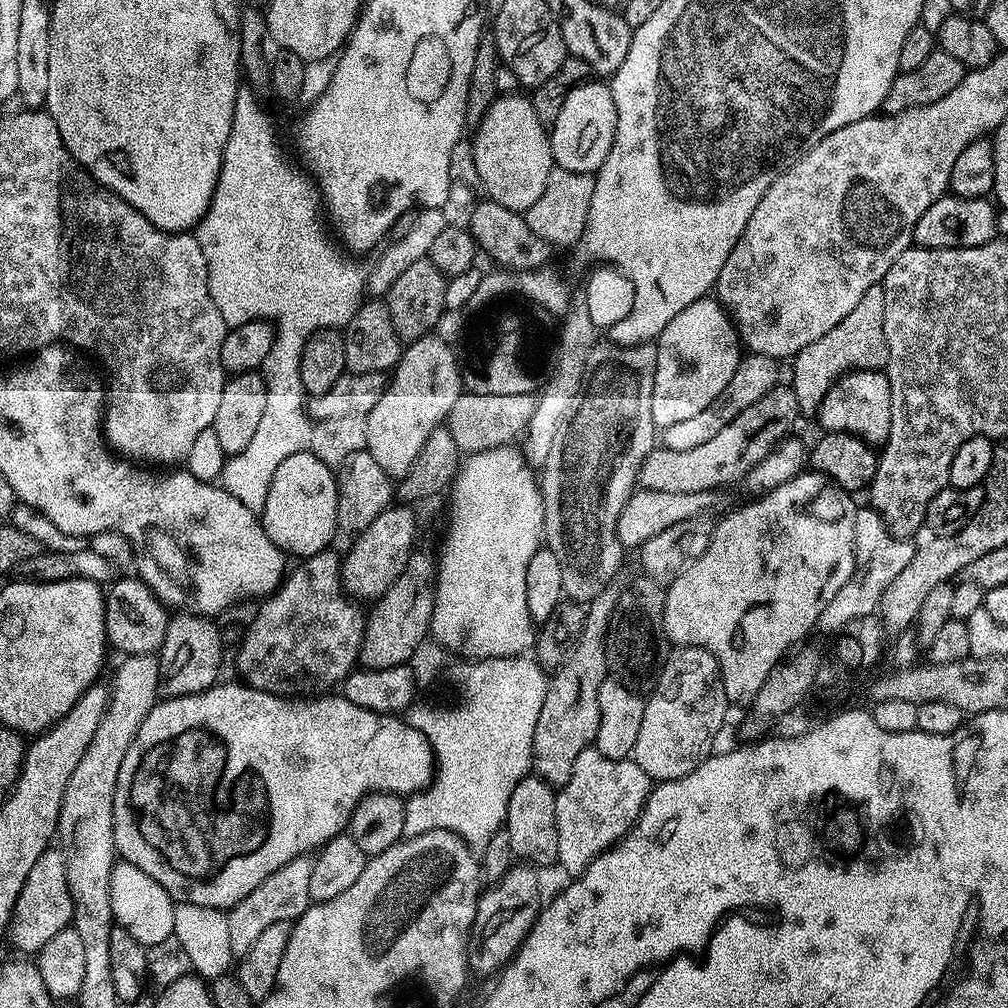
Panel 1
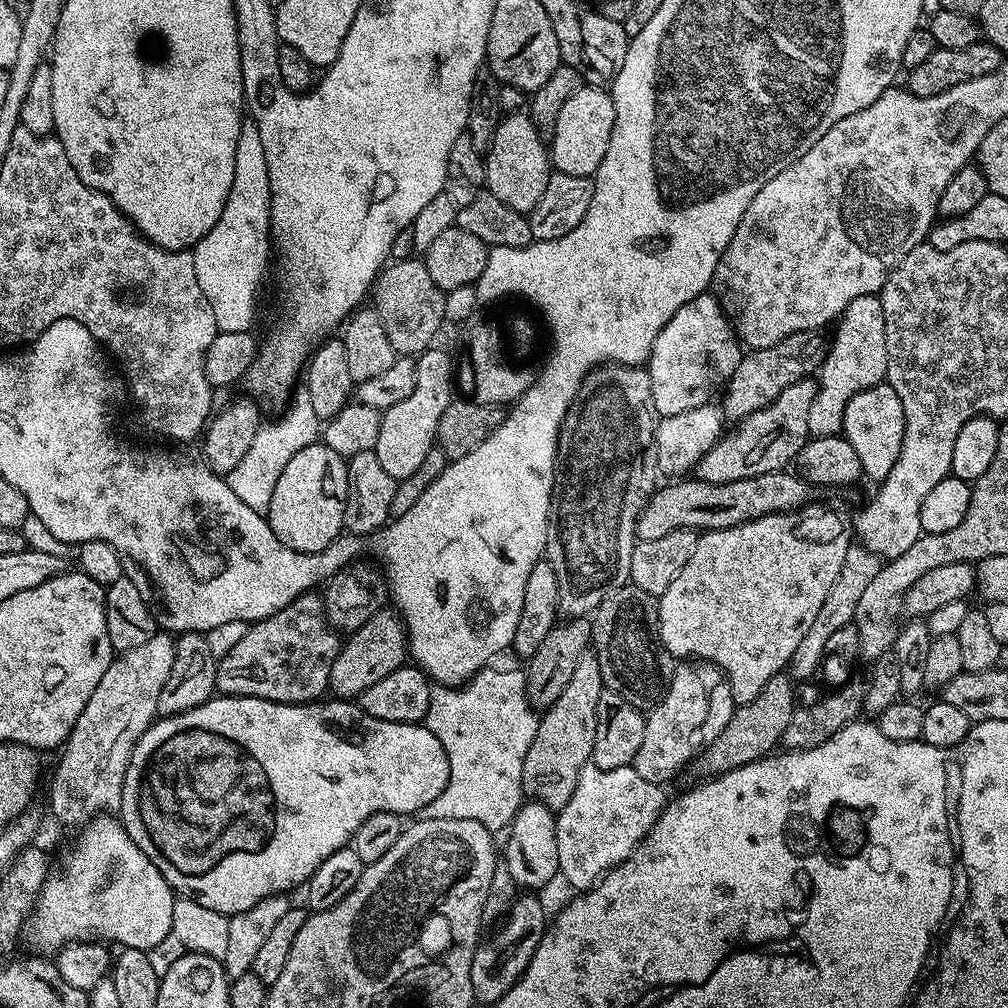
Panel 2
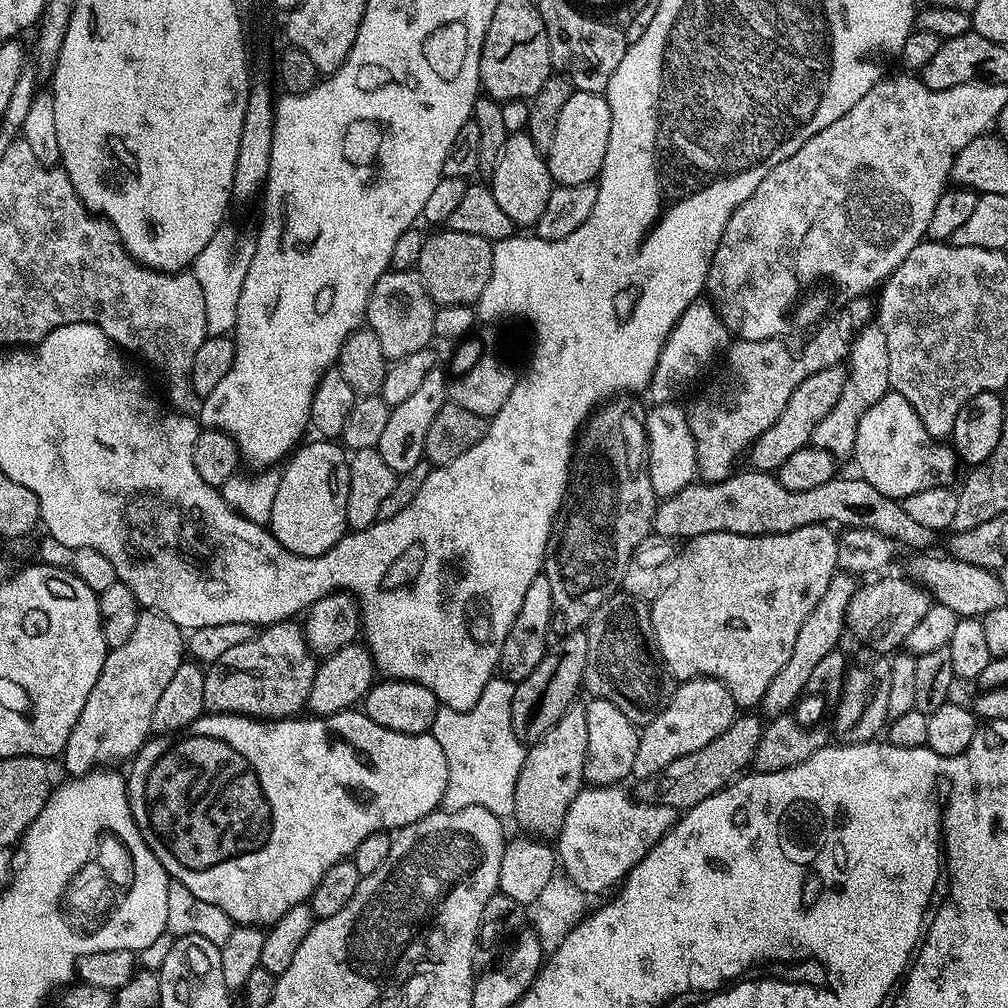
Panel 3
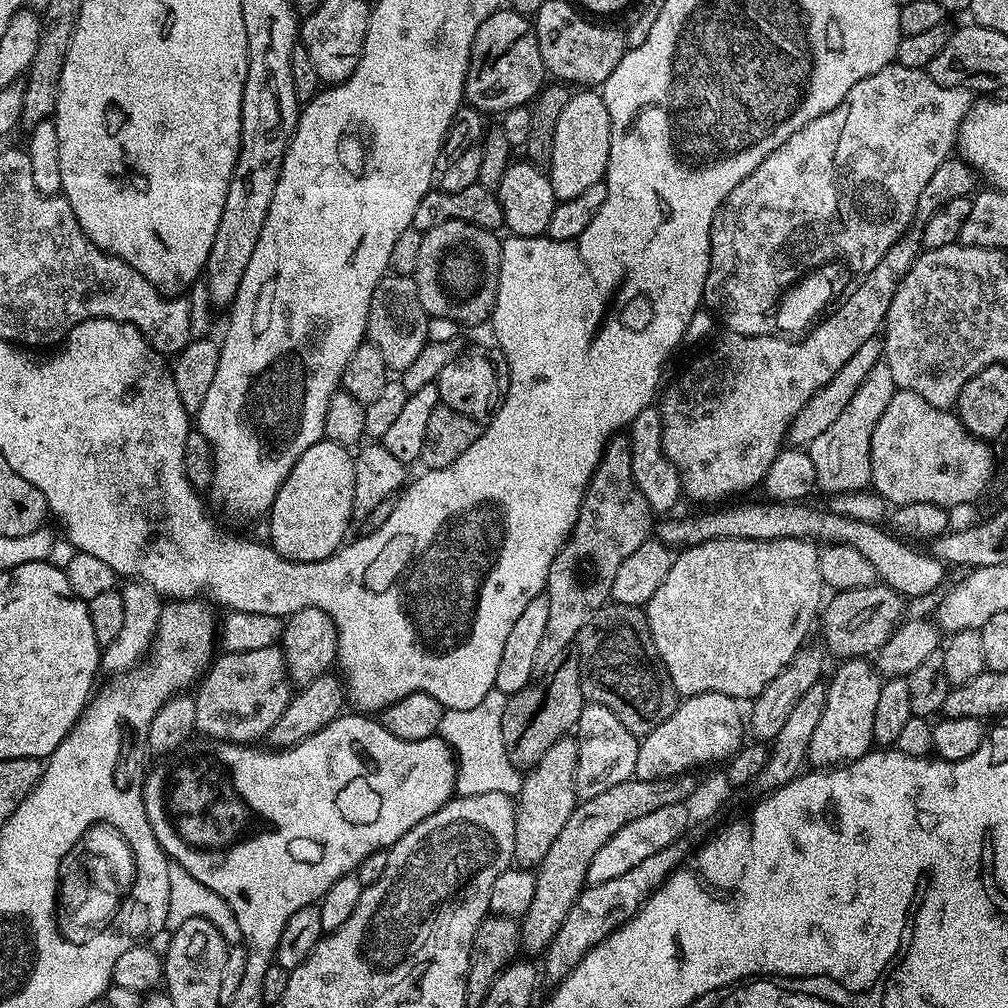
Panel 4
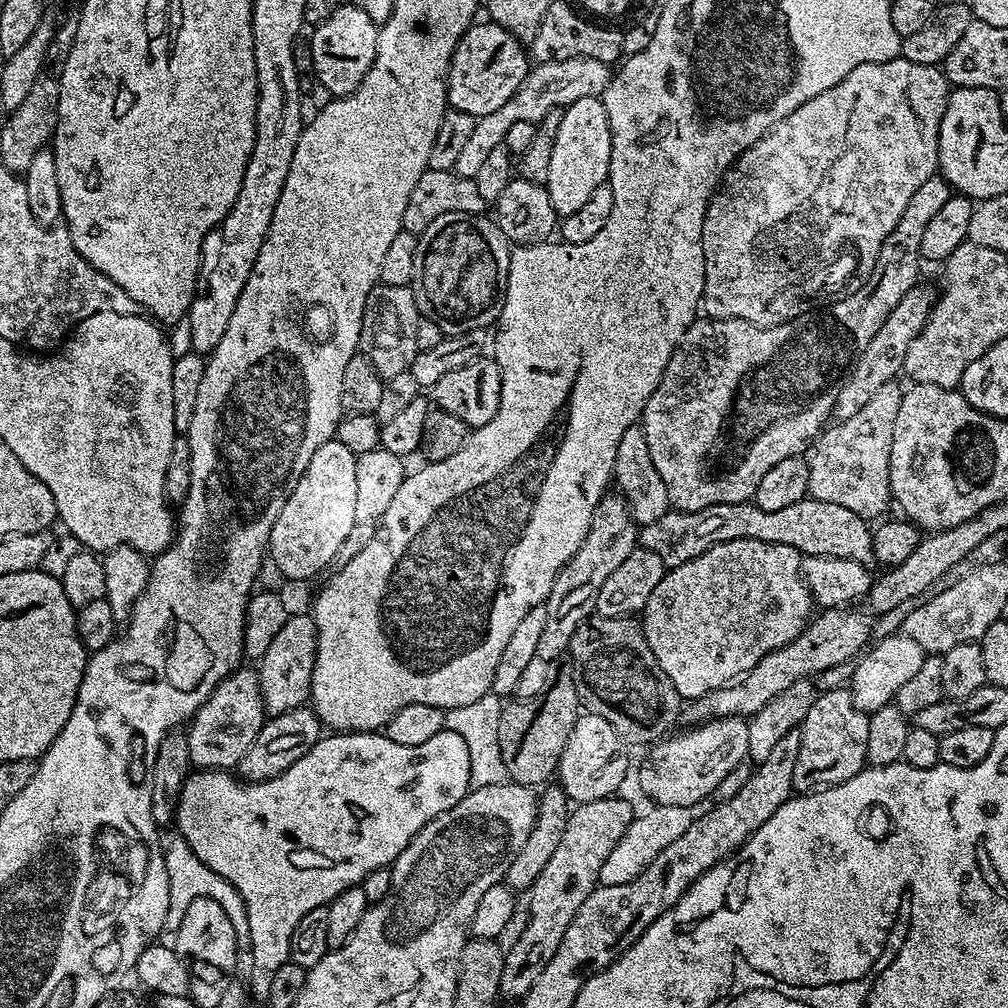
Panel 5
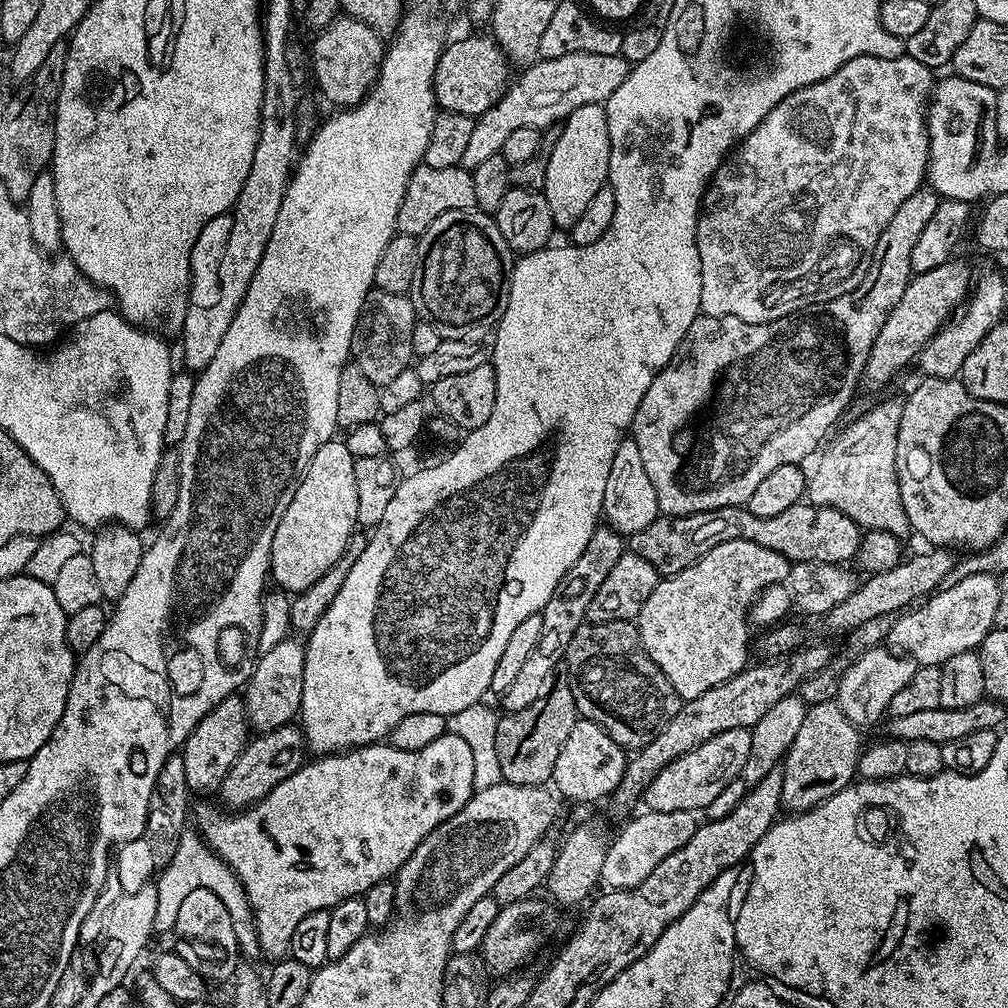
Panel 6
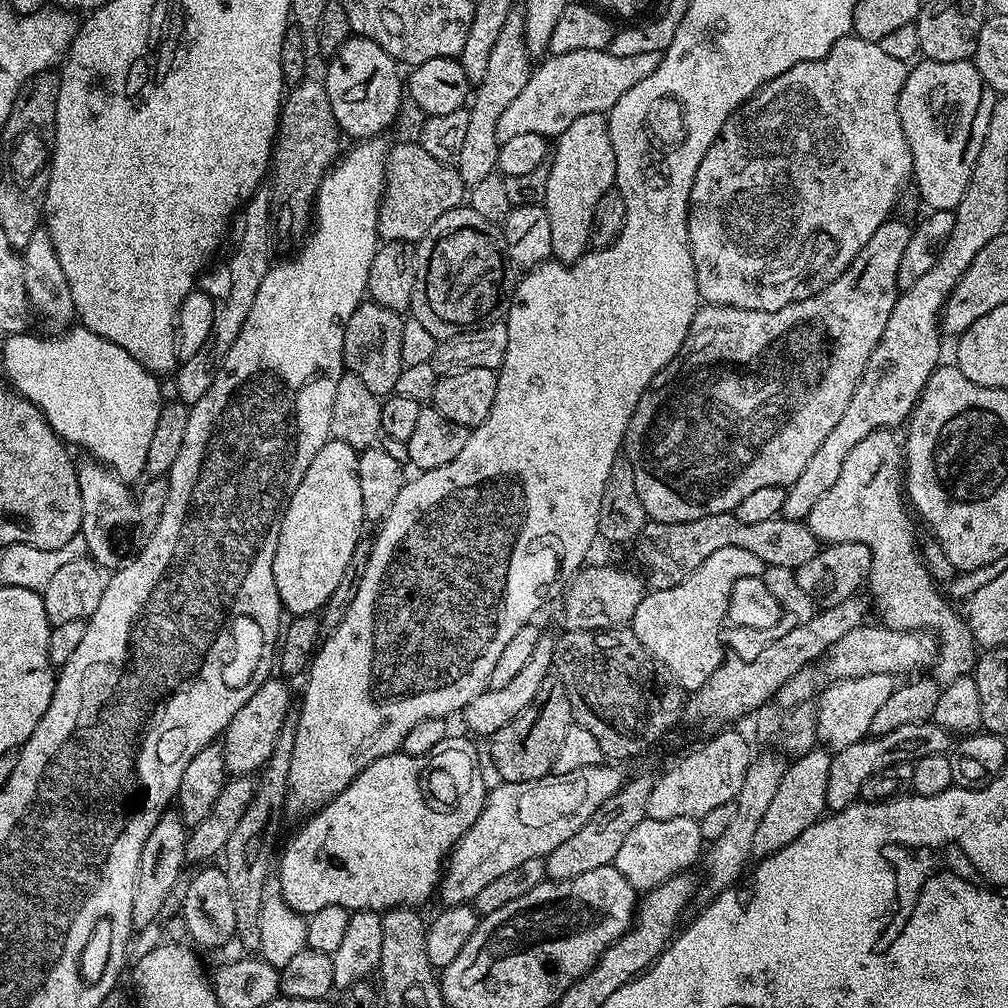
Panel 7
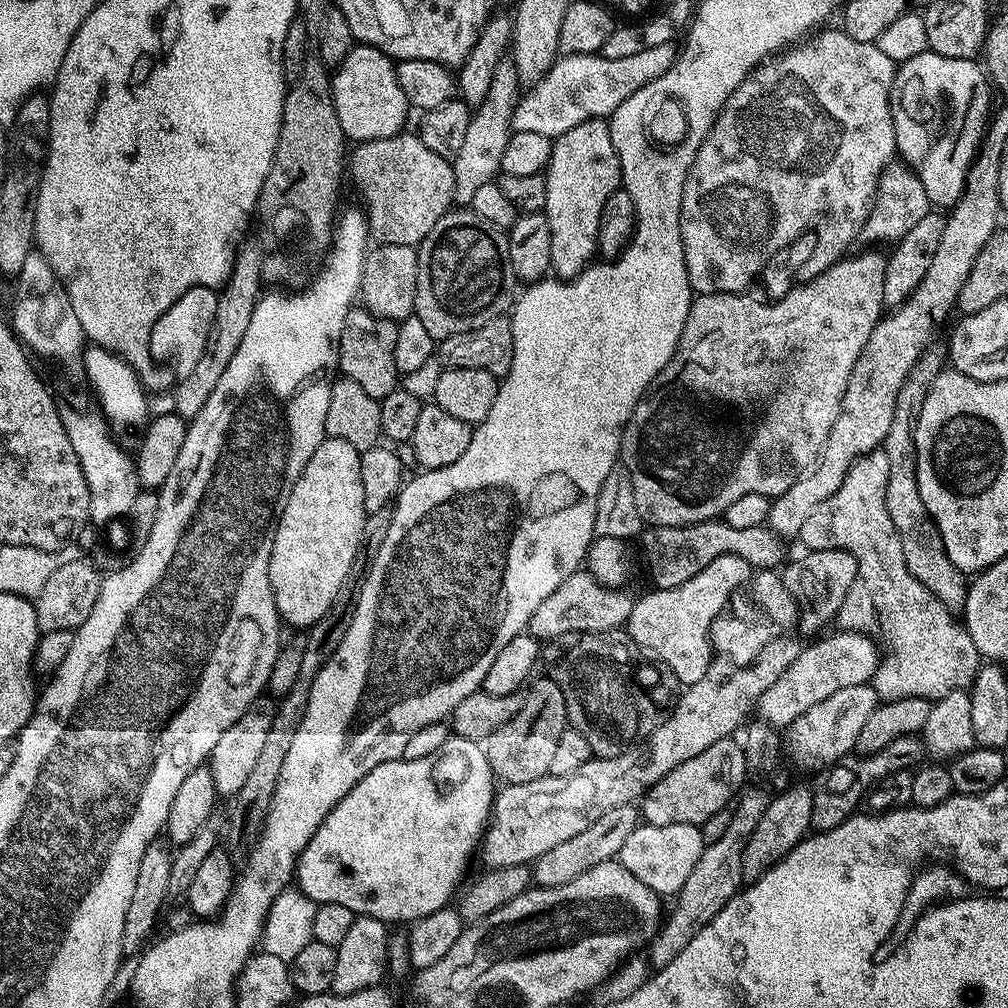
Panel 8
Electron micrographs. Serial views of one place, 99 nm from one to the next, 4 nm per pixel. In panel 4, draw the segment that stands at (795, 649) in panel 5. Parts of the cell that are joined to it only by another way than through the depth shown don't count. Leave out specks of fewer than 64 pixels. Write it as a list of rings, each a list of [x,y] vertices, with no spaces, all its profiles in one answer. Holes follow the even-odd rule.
[[[883,582],[862,586],[854,590],[846,590],[845,592],[837,592],[831,598],[833,599],[832,601],[829,602],[828,600],[823,605],[822,615],[818,620],[818,632],[820,628],[820,636],[824,639],[822,641],[823,647],[831,655],[833,652],[834,655],[840,656],[836,658],[839,658],[841,661],[868,658],[879,652],[880,647],[891,638],[905,615],[905,613],[903,614],[904,604],[906,604],[905,597]]]

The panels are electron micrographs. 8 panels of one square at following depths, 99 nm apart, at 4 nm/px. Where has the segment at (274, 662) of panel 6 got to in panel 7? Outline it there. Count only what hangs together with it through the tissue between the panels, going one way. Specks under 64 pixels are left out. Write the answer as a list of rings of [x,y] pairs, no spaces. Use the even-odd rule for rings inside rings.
[[[269,678],[254,694],[250,694],[250,702],[234,714],[234,718],[228,723],[228,727],[222,734],[224,745],[224,767],[232,774],[250,774],[254,768],[261,769],[271,758],[274,750],[275,739],[282,730],[290,709],[292,708],[292,696],[288,688],[283,684],[283,679]]]

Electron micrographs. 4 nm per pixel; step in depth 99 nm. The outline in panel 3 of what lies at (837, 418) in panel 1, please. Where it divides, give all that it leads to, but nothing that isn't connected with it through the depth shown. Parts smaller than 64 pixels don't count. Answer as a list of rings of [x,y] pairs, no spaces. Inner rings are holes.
[[[891,390],[878,398],[866,414],[862,414],[852,456],[856,460],[855,471],[860,479],[870,482],[878,494],[886,494],[892,500],[899,501],[918,490],[951,485],[958,465],[955,451],[947,443],[934,442],[932,433],[922,418],[918,418],[914,406],[910,406],[902,394]]]

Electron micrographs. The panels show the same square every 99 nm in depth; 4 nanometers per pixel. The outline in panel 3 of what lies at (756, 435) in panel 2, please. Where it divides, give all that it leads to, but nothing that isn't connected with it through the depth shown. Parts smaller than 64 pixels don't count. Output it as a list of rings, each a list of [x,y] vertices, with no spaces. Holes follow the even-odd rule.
[[[835,364],[806,378],[791,394],[785,409],[778,416],[778,421],[774,422],[774,426],[764,431],[750,447],[748,459],[750,458],[753,463],[751,465],[757,471],[774,472],[786,462],[787,458],[790,458],[791,454],[794,454],[795,450],[807,447],[812,441],[814,427],[826,418],[838,402],[841,388],[847,377],[847,367],[844,364]]]

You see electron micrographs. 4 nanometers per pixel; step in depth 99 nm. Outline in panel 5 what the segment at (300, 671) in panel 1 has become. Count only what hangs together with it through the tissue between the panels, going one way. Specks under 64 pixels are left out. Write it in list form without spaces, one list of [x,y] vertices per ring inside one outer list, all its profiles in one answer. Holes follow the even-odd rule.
[[[245,666],[221,680],[186,728],[190,761],[200,770],[232,770],[243,761],[266,719],[260,677]]]

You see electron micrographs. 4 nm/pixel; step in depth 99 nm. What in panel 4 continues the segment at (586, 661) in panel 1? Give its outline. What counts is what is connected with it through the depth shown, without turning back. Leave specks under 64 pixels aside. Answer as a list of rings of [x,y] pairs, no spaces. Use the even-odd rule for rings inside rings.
[[[566,735],[538,762],[533,768],[527,769],[526,775],[520,781],[520,790],[515,797],[516,821],[514,822],[514,854],[513,861],[519,867],[529,870],[540,865],[546,852],[554,843],[554,838],[561,833],[563,826],[569,821],[578,805],[576,795],[576,759],[578,746],[571,735]]]

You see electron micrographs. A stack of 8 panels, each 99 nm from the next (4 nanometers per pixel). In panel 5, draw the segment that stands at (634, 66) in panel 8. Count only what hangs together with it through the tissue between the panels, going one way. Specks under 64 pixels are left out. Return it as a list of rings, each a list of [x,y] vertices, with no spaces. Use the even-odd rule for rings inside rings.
[[[594,59],[559,60],[549,64],[536,64],[529,71],[518,94],[514,98],[510,98],[510,102],[506,102],[506,106],[494,110],[494,114],[486,114],[477,119],[470,139],[467,140],[459,154],[454,169],[456,175],[466,180],[475,178],[478,169],[482,167],[482,162],[486,162],[487,156],[490,155],[490,150],[494,150],[494,146],[504,143],[506,130],[510,130],[510,126],[514,126],[514,122],[530,122],[535,125],[554,108],[565,109],[569,104],[578,102],[580,98],[600,96],[609,79],[609,65]]]

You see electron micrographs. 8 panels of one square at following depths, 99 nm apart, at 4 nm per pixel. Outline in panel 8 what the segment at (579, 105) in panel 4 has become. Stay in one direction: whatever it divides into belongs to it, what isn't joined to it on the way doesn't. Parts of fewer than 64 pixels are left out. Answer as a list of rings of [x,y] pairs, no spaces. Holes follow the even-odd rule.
[[[587,120],[555,137],[544,181],[546,202],[542,211],[550,230],[551,271],[561,281],[575,280],[597,255],[604,207],[622,184],[620,159],[610,138],[608,120]]]

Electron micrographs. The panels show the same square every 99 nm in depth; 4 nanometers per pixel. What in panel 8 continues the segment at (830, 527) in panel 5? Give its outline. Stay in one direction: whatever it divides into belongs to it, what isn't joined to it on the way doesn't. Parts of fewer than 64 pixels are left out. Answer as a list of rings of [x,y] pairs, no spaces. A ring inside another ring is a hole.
[[[723,519],[707,520],[705,523],[691,524],[686,527],[664,527],[655,529],[648,544],[648,560],[653,585],[660,589],[673,589],[688,582],[716,558],[733,556],[742,558],[754,570],[776,570],[781,567],[781,545],[777,537],[764,526],[750,530],[737,530],[724,523]]]

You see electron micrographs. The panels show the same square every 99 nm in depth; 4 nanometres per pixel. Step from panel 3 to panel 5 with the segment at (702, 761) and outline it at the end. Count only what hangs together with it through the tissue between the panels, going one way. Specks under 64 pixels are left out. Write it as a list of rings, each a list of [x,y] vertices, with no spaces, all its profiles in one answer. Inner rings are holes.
[[[608,796],[577,805],[568,816],[566,829],[542,873],[526,890],[528,916],[516,942],[505,951],[501,989],[508,990],[528,967],[539,967],[554,956],[566,927],[570,926],[579,906],[585,902],[597,884],[603,862],[610,856],[636,817],[636,810],[622,796]]]

